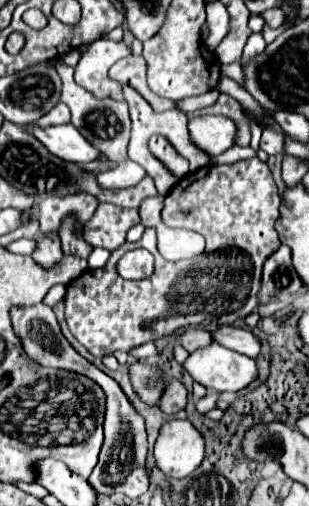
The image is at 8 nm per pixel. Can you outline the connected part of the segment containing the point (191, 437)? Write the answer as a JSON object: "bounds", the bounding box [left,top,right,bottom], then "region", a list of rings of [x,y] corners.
{"bounds":[154,418,204,478],"region":[[[172,418],[162,424],[154,446],[156,466],[172,476],[184,478],[194,472],[204,458],[204,438],[186,418]]]}

